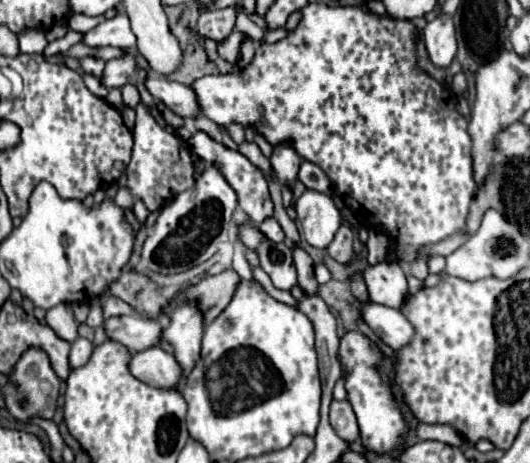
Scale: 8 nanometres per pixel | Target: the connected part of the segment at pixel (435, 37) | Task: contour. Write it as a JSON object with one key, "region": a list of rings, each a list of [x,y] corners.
{"region":[[[437,16],[433,22],[425,26],[423,36],[425,36],[425,48],[429,60],[437,68],[447,68],[457,52],[455,28],[451,16]]]}

